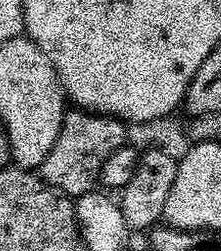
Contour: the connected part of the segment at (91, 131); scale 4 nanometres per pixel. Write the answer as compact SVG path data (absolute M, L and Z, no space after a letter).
M74 108L67 113L56 140L56 148L48 152L48 160L40 168L42 178L52 188L64 192L75 200L85 194L93 194L99 189L104 172L104 164L112 152L120 152L128 144L127 123L121 118L111 118L109 114L92 114L89 110Z

